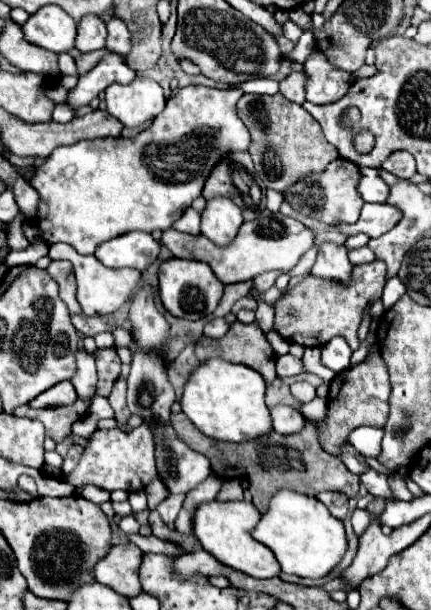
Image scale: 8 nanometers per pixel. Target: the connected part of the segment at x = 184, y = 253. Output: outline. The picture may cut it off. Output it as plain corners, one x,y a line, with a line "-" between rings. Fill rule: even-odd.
260,212
258,218
248,220
240,226
236,238
228,246
216,246
212,240
206,236
198,234
182,234
176,230
164,230
162,240
160,240
176,258
190,258
190,260
200,260
210,264
214,274
218,276
220,282
224,284
236,284
244,280
254,280
258,274
268,272
268,270
282,270
288,272
290,268
296,266
300,256
314,246
312,232
304,228
298,220
286,218
280,212

